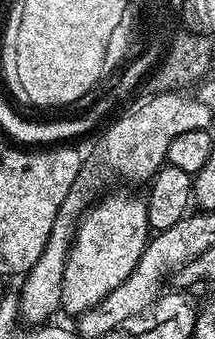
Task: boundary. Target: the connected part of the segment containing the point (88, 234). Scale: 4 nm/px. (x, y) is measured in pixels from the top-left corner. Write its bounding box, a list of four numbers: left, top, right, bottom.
[60,195,152,317]

